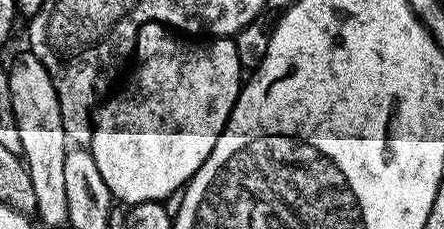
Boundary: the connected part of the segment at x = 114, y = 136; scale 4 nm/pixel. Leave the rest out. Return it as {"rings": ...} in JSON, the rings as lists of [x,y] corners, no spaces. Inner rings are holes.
{"rings":[[[147,22],[146,24],[142,24],[142,28],[136,37],[136,49],[134,51],[134,62],[140,65],[136,70],[136,79],[117,98],[109,97],[107,100],[101,101],[94,114],[90,149],[94,160],[98,164],[98,172],[102,172],[102,180],[106,180],[106,188],[110,188],[113,199],[117,203],[127,204],[129,207],[134,207],[140,202],[164,202],[168,200],[168,197],[175,190],[176,193],[183,191],[189,180],[198,172],[198,168],[202,168],[206,156],[210,156],[210,152],[214,148],[218,136],[224,130],[224,125],[228,123],[228,117],[234,108],[236,98],[240,95],[240,87],[242,85],[240,73],[242,73],[242,67],[238,60],[238,48],[231,37],[212,38],[205,41],[208,42],[205,46],[199,46],[196,43],[199,41],[189,40],[184,36],[175,38],[172,34],[175,33],[169,27],[165,26],[163,22]]]}

